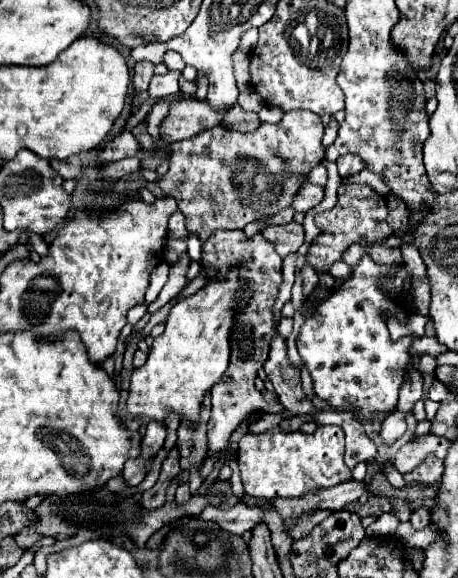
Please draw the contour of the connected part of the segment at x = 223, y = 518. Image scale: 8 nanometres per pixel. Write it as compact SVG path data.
M235 504L231 510L219 510L215 506L207 506L197 520L203 522L215 522L221 530L231 532L231 534L243 534L247 530L253 530L257 524L263 522L263 510L257 506L245 506L245 504Z

